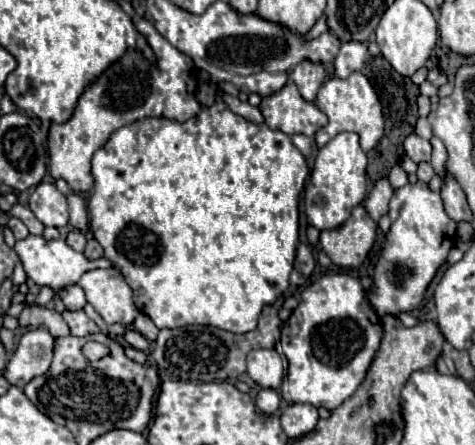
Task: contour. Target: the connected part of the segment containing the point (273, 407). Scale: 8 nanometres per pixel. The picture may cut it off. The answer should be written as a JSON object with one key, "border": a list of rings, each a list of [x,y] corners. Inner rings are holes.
{"border":[[[261,390],[255,398],[257,402],[257,408],[265,414],[275,414],[279,410],[279,394],[275,390]]]}

